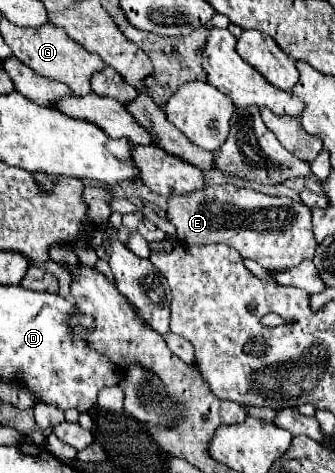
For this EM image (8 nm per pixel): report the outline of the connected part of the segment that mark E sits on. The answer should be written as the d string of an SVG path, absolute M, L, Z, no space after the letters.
M231 183L203 187L189 195L167 199L167 217L177 227L179 241L187 245L225 243L243 257L257 261L263 269L287 269L303 259L313 259L315 237L311 209L289 197L271 197Z

